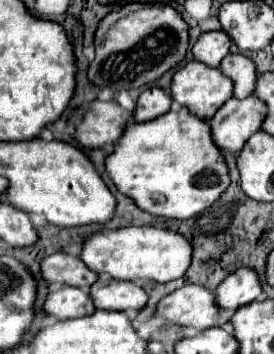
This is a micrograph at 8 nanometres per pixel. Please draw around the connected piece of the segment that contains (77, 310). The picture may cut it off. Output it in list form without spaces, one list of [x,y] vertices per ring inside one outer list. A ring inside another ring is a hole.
[[[62,287],[60,291],[52,291],[44,303],[44,309],[58,319],[78,319],[96,311],[90,293],[78,287]]]

